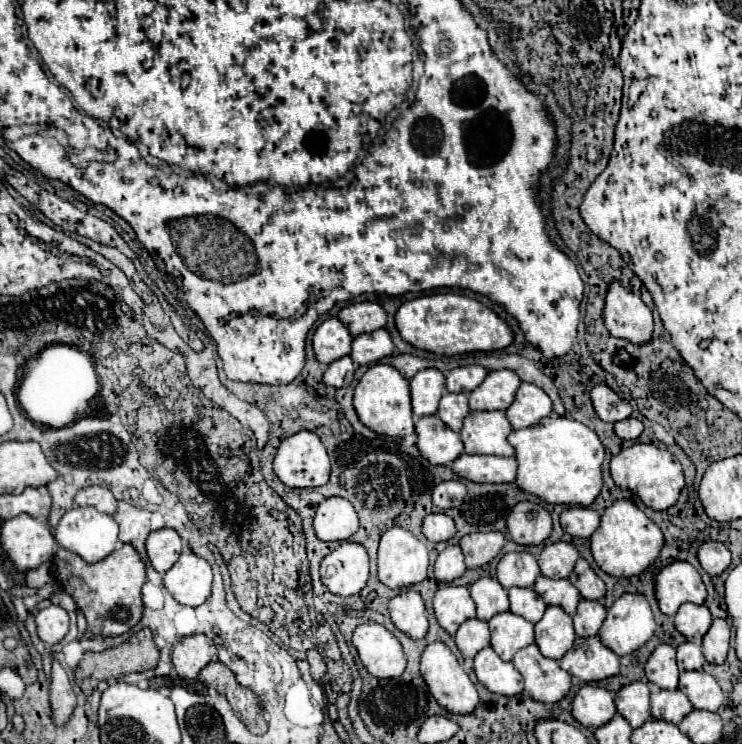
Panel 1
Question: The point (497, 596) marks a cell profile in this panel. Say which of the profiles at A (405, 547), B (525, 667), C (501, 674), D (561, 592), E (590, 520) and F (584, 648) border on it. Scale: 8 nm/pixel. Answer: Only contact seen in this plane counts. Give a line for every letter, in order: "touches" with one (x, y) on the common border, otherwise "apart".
A: apart
B: apart
C: apart
D: apart
E: apart
F: apart

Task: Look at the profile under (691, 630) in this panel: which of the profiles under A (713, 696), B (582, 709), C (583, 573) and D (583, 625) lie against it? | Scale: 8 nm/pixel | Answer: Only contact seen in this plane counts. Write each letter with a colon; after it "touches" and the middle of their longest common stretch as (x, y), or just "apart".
A: apart
B: apart
C: apart
D: apart

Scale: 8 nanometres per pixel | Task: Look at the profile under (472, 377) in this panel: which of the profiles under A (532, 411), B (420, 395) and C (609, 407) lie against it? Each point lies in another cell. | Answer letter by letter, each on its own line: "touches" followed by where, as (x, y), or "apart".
A: apart
B: touches (445, 382)
C: apart

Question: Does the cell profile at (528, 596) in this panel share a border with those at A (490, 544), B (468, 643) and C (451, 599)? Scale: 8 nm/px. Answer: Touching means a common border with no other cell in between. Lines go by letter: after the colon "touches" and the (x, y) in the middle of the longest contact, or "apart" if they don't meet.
A: apart
B: apart
C: apart

